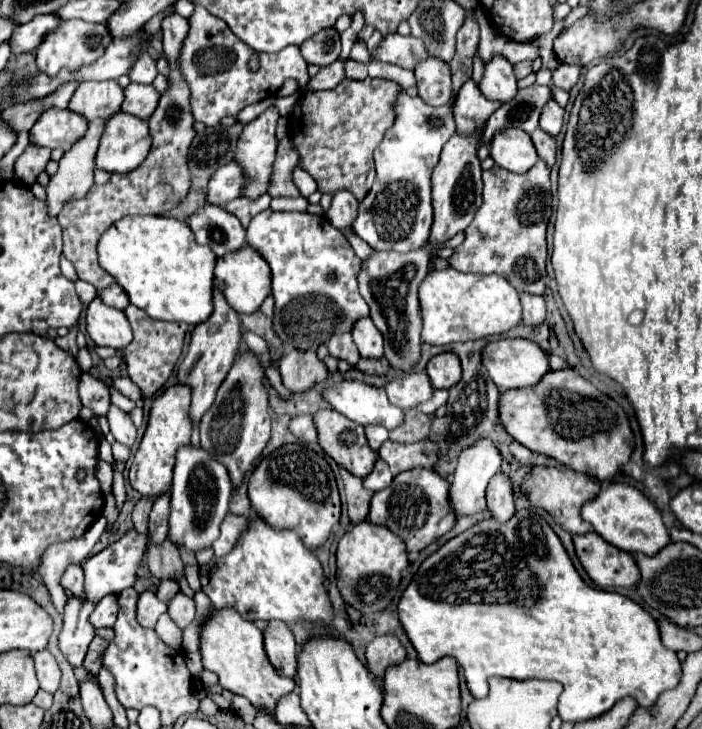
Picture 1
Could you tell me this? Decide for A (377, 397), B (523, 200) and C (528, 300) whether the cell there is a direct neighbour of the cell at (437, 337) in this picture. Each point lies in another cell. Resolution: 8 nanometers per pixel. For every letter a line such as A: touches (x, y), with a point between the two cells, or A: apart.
A: apart
B: touches (488, 273)
C: touches (521, 307)

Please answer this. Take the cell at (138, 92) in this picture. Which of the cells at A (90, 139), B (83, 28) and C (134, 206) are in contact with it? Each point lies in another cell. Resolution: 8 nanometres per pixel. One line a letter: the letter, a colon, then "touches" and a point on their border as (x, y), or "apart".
A: apart
B: apart
C: touches (155, 108)

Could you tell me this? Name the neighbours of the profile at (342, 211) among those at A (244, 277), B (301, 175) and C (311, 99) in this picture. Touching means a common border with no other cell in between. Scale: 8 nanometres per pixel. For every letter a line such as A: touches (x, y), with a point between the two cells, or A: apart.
A: apart
B: apart
C: touches (348, 192)

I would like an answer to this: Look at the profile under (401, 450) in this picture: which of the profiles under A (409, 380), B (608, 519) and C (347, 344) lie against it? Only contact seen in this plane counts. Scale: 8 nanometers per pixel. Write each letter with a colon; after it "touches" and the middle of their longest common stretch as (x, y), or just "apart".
A: apart
B: apart
C: apart

